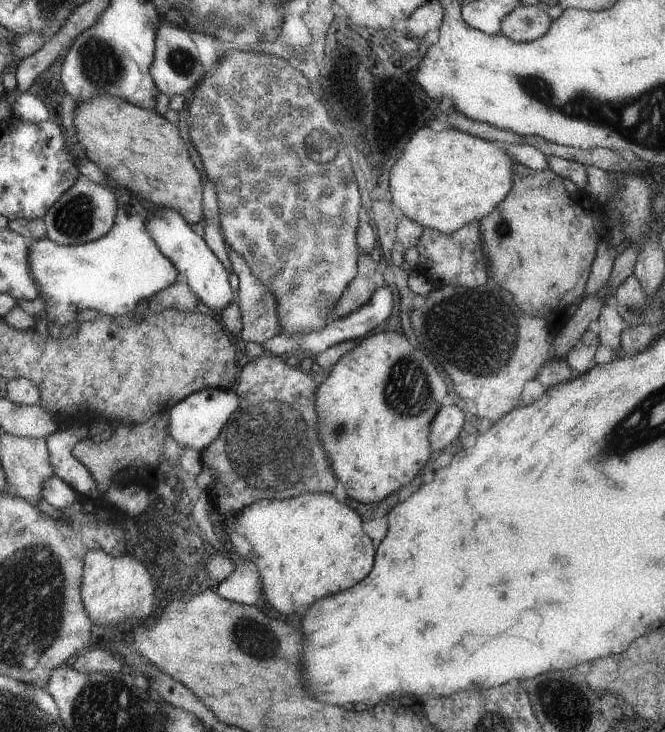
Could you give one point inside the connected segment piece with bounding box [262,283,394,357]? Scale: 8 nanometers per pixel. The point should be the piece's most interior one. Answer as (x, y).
(363, 321)

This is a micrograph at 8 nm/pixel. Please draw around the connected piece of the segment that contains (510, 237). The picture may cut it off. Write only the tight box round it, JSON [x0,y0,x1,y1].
[479,166,602,325]

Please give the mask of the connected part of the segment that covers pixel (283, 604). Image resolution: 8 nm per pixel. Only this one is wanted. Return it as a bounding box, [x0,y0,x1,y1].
[223,493,374,615]

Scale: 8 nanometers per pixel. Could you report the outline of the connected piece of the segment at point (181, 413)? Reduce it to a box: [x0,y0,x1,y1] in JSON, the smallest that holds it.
[168,389,240,452]

